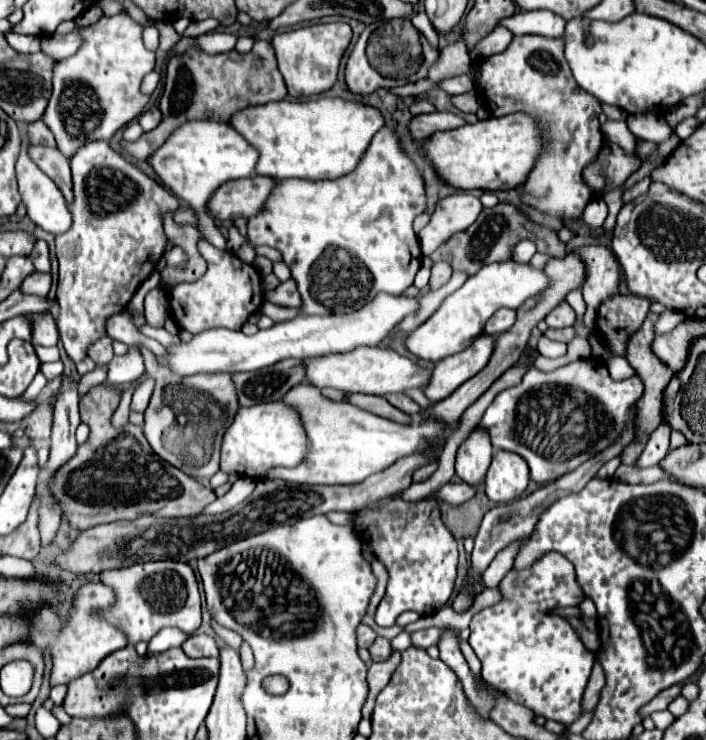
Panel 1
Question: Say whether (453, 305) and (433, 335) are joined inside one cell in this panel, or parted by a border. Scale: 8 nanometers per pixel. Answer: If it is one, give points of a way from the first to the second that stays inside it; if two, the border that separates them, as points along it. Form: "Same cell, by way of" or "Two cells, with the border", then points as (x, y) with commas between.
Same cell, by way of (451, 323)

